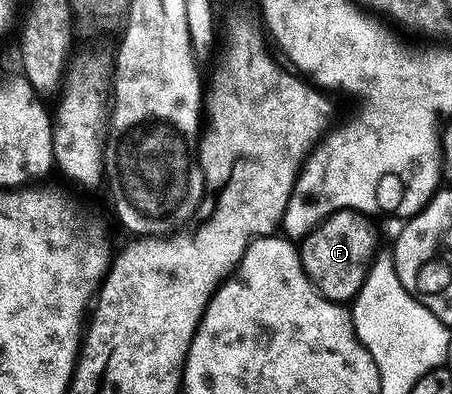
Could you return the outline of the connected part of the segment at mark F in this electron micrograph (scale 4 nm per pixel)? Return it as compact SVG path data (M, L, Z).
M341 209L313 228L300 242L299 252L305 273L313 286L329 301L352 302L363 287L369 266L378 252L377 237L369 221L372 220L366 214Z

